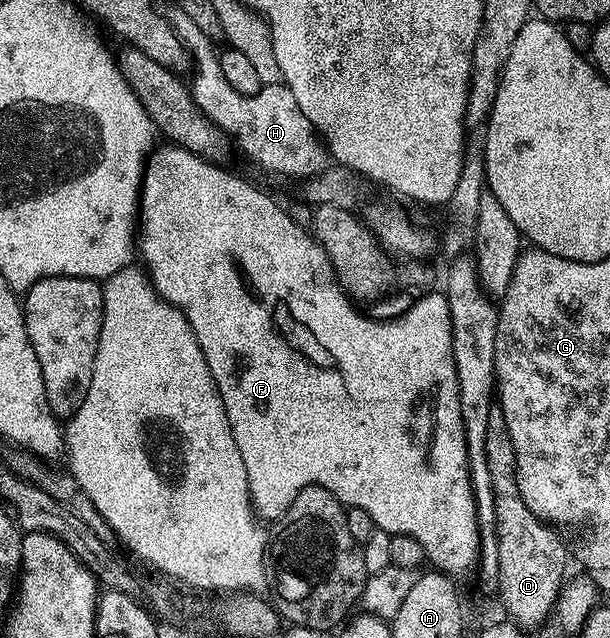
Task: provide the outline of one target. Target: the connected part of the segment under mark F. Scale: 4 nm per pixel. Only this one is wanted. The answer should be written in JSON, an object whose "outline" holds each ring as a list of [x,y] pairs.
{"outline":[[[166,143],[163,149],[155,148],[147,160],[146,172],[142,174],[136,249],[158,296],[186,316],[196,335],[196,343],[200,343],[200,351],[204,351],[204,359],[208,359],[208,371],[212,371],[212,379],[236,439],[236,447],[240,447],[240,459],[244,459],[244,471],[248,471],[248,491],[255,514],[263,522],[273,522],[284,516],[288,507],[292,507],[292,499],[296,499],[301,489],[319,485],[332,491],[332,495],[343,505],[368,511],[375,529],[383,529],[391,535],[412,535],[412,539],[419,540],[420,547],[424,547],[426,552],[427,562],[435,570],[473,570],[478,554],[478,520],[470,482],[466,432],[460,415],[460,387],[452,351],[452,319],[445,292],[438,291],[420,298],[407,313],[391,321],[373,321],[357,313],[354,310],[355,302],[336,280],[329,253],[323,245],[319,245],[318,238],[312,235],[311,230],[301,229],[264,190],[241,181],[236,174],[222,168],[226,167],[208,161],[197,153],[189,153],[181,145]]]}

